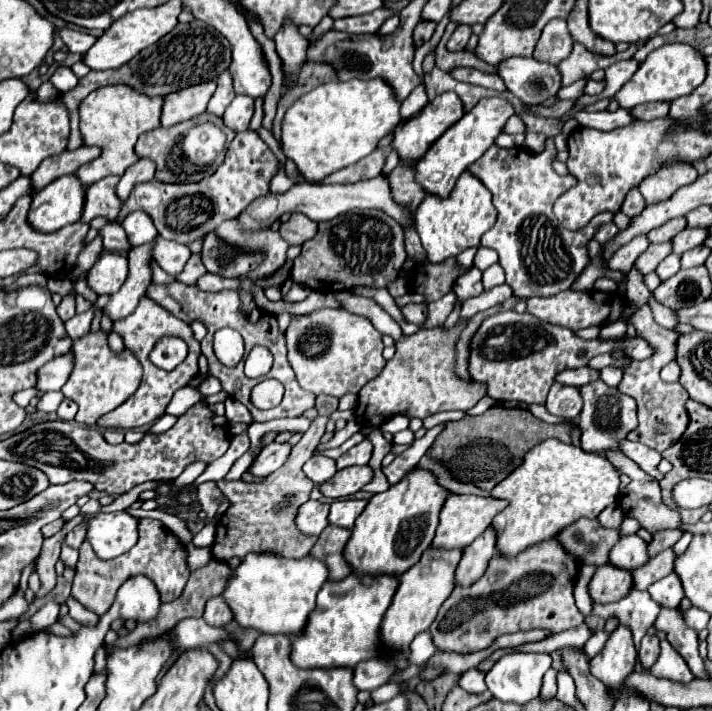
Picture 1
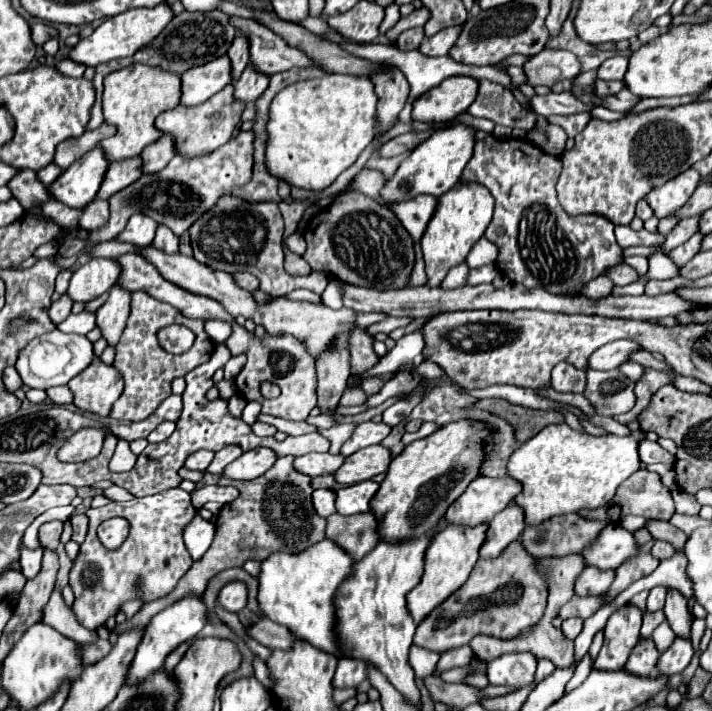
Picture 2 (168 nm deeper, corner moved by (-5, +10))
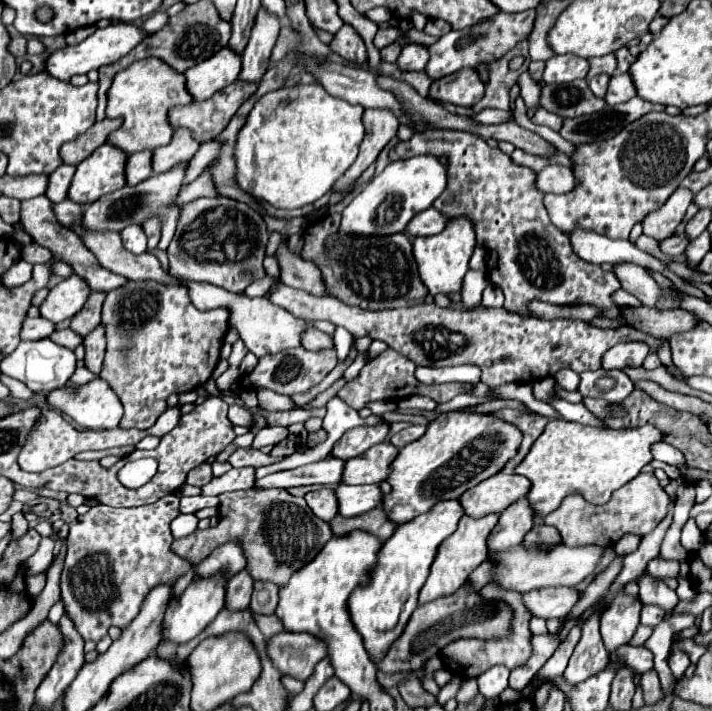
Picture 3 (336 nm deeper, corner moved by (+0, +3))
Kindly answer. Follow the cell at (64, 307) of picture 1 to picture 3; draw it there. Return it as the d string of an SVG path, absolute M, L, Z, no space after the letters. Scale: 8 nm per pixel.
M38 317L38 319L26 319L24 321L24 329L22 329L22 339L24 341L32 341L32 339L44 339L44 337L50 337L50 333L54 331L54 323L44 319L44 317Z

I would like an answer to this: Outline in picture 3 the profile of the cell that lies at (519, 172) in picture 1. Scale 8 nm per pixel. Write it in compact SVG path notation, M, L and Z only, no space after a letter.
M428 129L416 133L410 141L400 141L390 149L390 159L398 161L401 157L425 154L441 158L444 153L448 155L448 183L434 207L446 217L474 217L478 245L488 251L488 277L506 295L504 309L524 315L526 303L540 299L554 305L590 303L602 307L610 319L620 315L610 299L620 289L618 277L600 265L580 259L570 245L570 235L552 225L542 203L544 193L536 187L536 171L514 163L510 155L488 147L474 133L444 129Z

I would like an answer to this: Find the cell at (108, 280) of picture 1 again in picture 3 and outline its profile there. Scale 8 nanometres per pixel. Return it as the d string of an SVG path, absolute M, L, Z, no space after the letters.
M72 275L50 289L46 301L40 305L40 315L52 323L72 319L88 301L92 289L80 275Z

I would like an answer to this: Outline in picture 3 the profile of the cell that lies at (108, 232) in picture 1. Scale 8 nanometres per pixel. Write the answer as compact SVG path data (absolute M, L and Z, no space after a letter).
M64 199L62 203L58 203L58 205L54 207L54 211L56 211L56 217L58 217L58 221L60 221L62 225L74 225L74 223L82 221L84 207L78 205L78 203L74 203L74 201Z

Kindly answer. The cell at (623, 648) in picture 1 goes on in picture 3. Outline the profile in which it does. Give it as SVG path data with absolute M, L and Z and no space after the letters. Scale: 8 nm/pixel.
M620 593L612 605L600 617L602 641L610 655L614 655L622 645L628 645L636 627L640 625L642 603L626 593Z

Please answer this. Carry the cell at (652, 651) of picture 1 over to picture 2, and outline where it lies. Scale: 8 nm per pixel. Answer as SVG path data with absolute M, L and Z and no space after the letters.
M639 640L639 644L633 648L629 660L625 662L623 670L629 674L637 674L637 676L649 676L649 672L653 670L653 666L659 660L659 652L653 644L653 640Z

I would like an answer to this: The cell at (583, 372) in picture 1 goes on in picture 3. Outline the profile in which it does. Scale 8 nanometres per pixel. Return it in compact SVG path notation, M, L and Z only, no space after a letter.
M618 343L602 355L602 369L626 369L642 367L642 361L648 355L648 347L642 343Z

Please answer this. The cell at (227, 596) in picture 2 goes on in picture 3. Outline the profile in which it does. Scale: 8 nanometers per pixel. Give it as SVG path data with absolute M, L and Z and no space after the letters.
M246 569L236 573L228 585L226 585L226 603L224 607L228 611L242 611L248 609L250 605L250 595L252 595L252 577L248 575Z

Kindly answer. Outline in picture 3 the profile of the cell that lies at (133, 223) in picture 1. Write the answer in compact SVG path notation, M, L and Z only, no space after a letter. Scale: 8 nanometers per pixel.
M128 225L128 229L122 229L120 235L122 235L122 241L124 241L124 247L130 253L140 255L140 253L146 251L146 233L140 225Z

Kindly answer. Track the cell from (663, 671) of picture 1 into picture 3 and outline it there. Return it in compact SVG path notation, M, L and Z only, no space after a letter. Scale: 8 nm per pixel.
M674 651L674 653L670 655L670 659L668 659L668 665L670 665L670 669L672 669L674 677L676 677L676 679L680 679L680 677L684 675L684 671L688 669L690 659L688 659L688 655L686 655L684 651Z

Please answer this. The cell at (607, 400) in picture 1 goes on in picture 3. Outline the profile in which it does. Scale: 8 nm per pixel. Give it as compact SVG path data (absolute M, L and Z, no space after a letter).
M586 371L580 375L580 387L582 397L590 399L604 399L608 403L620 403L624 401L632 391L634 385L630 377L624 371Z

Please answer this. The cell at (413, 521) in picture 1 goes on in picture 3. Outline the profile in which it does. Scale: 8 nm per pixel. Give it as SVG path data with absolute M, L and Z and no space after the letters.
M462 411L440 415L428 425L420 439L402 447L392 461L392 471L386 479L392 491L382 499L386 517L396 525L404 525L414 517L428 513L440 501L460 499L464 491L486 477L496 475L504 463L516 455L520 441L522 433L514 425L492 415Z

